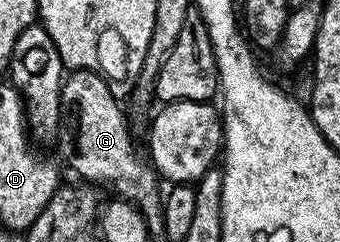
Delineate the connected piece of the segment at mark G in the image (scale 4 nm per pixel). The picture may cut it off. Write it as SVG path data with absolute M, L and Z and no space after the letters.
M75 70L64 79L61 91L61 100L75 111L75 153L71 156L71 164L79 176L84 176L84 181L94 185L108 184L115 191L116 197L122 198L135 205L143 213L148 225L155 226L160 223L161 213L164 208L164 197L159 196L161 177L155 171L150 159L146 155L139 156L135 149L135 140L131 137L131 128L127 125L127 116L123 113L120 101L111 93L107 81L98 72Z

